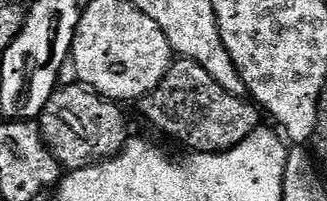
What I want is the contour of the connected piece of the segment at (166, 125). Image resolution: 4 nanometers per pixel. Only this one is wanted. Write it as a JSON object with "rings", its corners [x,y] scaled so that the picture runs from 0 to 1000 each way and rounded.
{"rings":[[[560,289],[529,294],[495,408],[483,408],[483,428],[471,428],[471,448],[459,448],[459,468],[428,483],[422,532],[428,532],[431,567],[495,672],[517,677],[520,692],[541,697],[550,716],[566,716],[590,761],[703,746],[716,726],[752,706],[752,687],[765,687],[765,667],[777,667],[777,647],[798,632],[801,617],[798,542],[768,493],[703,468],[703,448],[667,428],[667,408],[654,408],[654,388],[642,388],[642,368],[630,368],[630,348],[618,348],[618,328],[606,328],[606,308]]]}

